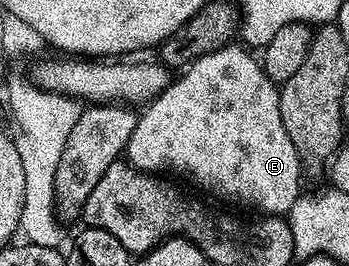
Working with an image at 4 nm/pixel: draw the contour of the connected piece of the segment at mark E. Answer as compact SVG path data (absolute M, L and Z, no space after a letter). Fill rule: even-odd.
M230 43L228 46L216 50L213 54L205 54L203 57L194 60L178 80L176 78L173 82L170 82L169 87L142 110L142 113L137 118L136 127L128 139L125 157L133 167L139 168L140 171L161 173L164 172L161 171L164 168L187 171L201 186L215 193L247 203L259 209L258 212L282 216L288 214L290 208L301 195L299 187L301 185L301 167L303 168L303 163L294 147L294 142L291 141L290 134L286 131L286 126L283 125L282 113L279 110L281 98L278 86L269 79L264 66L258 60L256 62L249 55L251 53L246 48L243 49L236 47L236 44Z

